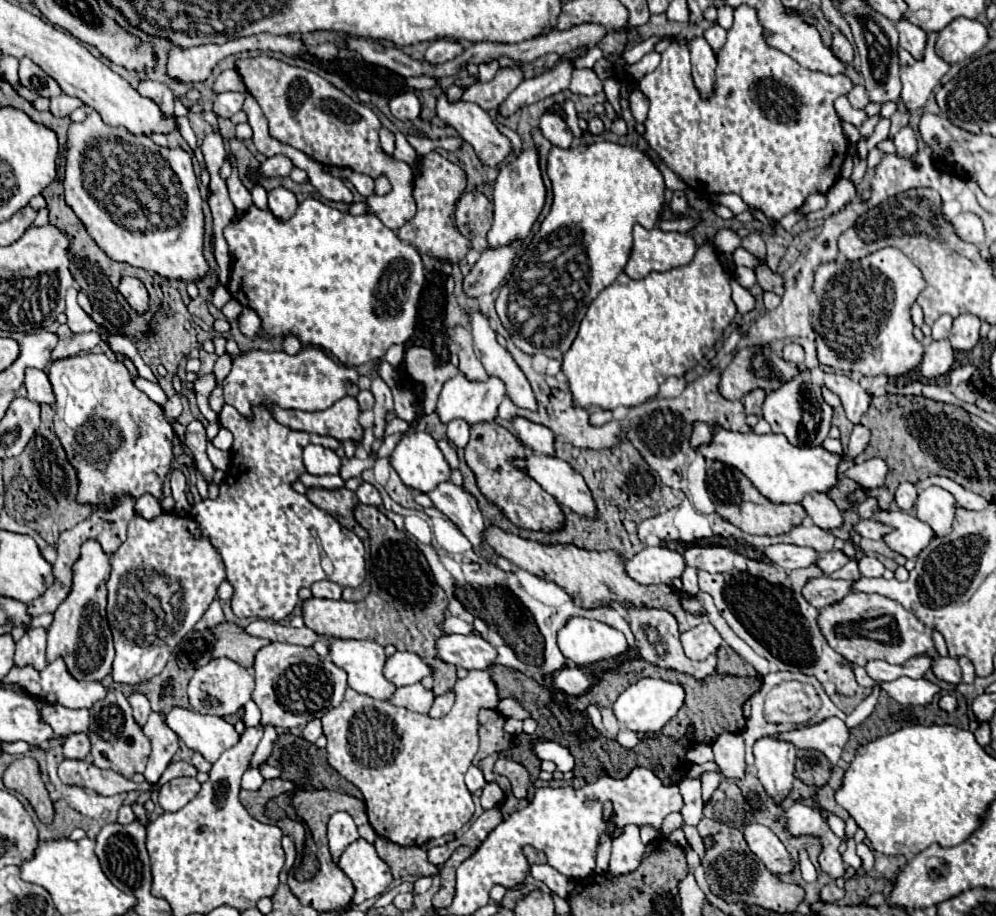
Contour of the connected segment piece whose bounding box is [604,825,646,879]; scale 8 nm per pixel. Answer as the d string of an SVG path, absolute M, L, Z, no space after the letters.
M630 825L624 829L620 837L612 841L612 857L610 867L604 873L606 879L614 879L624 873L632 873L638 869L643 858L646 846L640 839L640 829Z

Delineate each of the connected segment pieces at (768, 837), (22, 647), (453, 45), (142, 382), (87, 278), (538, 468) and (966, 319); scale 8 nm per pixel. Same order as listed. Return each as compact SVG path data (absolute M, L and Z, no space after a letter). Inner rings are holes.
M750 823L744 827L742 833L746 837L746 843L750 845L750 851L766 865L768 871L772 871L774 875L786 875L794 871L796 861L768 827L760 823Z
M38 627L28 631L18 643L16 643L16 655L14 665L16 667L34 667L36 671L42 671L46 667L46 629Z
M436 39L436 41L430 43L424 59L430 61L430 63L444 63L444 61L450 61L450 59L458 57L462 51L464 51L464 47L458 41L452 41L452 39Z
M140 376L134 380L134 384L138 387L138 389L146 393L152 401L161 407L166 404L168 398L158 384L152 383L151 381L148 381Z
M56 183L48 185L44 189L44 199L46 199L46 205L48 205L48 219L50 219L50 225L58 227L70 241L70 247L68 247L68 259L70 259L70 273L74 277L74 281L78 283L78 287L88 295L90 303L92 303L92 317L104 325L108 331L116 331L116 333L122 333L122 335L134 335L134 337L144 337L148 331L150 331L150 321L152 317L156 315L156 311L160 309L162 305L162 289L160 285L154 281L154 277L150 273L146 273L144 269L138 269L138 267L132 267L132 265L126 265L126 263L118 263L118 261L112 261L96 243L94 239L86 233L82 221L78 221L78 217L74 215L74 211L66 205L64 197L52 197L52 193L56 193ZM124 275L130 275L130 277L138 277L148 293L150 293L150 313L144 313L142 317L138 317L138 313L134 313L130 309L130 305L126 305L126 301L122 301L122 297L118 297L118 277L124 277Z
M528 455L528 459L516 459L516 467L526 469L534 481L546 489L556 501L584 519L598 519L598 509L592 491L584 483L584 477L572 469L566 461L546 455Z
M966 313L966 315L958 315L954 319L952 331L950 331L950 343L956 351L970 351L978 341L980 341L980 321L978 317Z

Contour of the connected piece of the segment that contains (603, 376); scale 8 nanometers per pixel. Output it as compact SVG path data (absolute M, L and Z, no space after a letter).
M710 245L698 247L690 265L664 273L654 271L640 281L620 273L614 285L606 287L590 303L572 347L564 353L562 373L566 375L568 387L572 391L572 405L580 409L600 407L612 411L620 405L636 407L656 397L658 387L668 377L684 377L722 337L722 331L736 315L736 305L730 293L728 275L724 273L718 253Z

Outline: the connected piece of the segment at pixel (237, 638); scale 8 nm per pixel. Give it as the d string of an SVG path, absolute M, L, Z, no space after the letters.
M220 623L212 629L212 633L218 639L214 647L214 657L228 657L238 665L246 665L246 667L254 663L254 653L258 649L270 645L270 641L266 639L256 639L242 633L242 627L234 623Z

